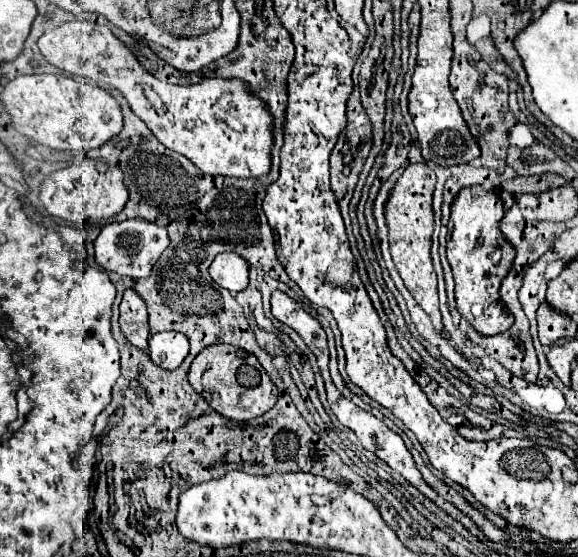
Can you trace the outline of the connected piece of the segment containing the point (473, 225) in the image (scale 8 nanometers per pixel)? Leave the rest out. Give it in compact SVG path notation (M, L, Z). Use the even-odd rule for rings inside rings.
M483 186L463 188L451 204L447 260L453 268L457 310L471 322L477 332L485 336L505 332L513 324L513 316L503 316L499 296L501 280L511 270L511 262L515 258L515 248L499 230L501 218L503 200L499 196L499 190L485 190Z

